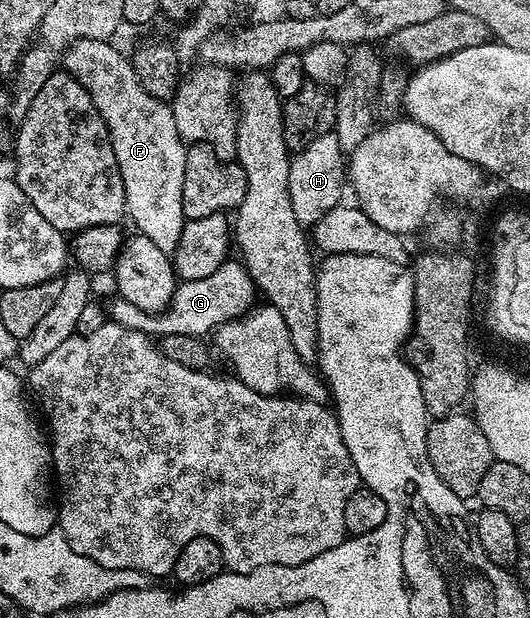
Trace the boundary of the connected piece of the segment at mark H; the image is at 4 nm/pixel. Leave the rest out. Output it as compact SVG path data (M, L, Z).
M334 132L317 137L317 140L311 141L303 151L296 152L292 156L289 169L289 197L290 203L293 205L294 215L297 217L299 223L304 227L312 227L323 215L338 206L344 198L342 197L343 187L345 191L346 183L347 159Z

